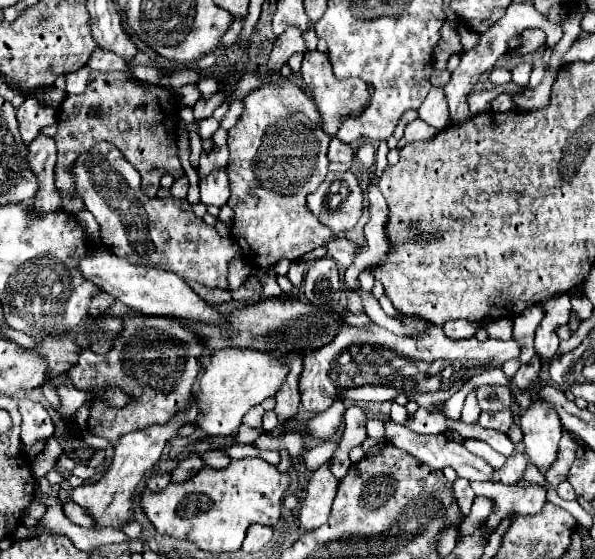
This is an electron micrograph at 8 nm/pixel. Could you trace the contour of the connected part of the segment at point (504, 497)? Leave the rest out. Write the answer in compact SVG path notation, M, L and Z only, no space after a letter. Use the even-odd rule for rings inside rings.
M471 482L477 496L487 496L493 500L493 512L487 518L487 524L495 528L505 516L535 514L547 502L547 486L537 484L497 484L497 482Z

